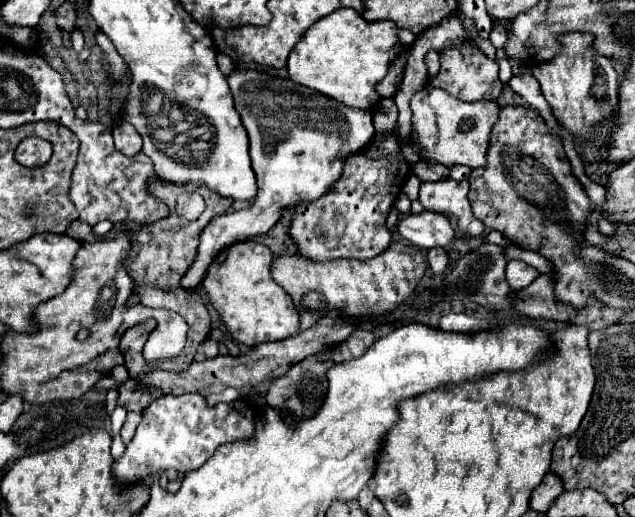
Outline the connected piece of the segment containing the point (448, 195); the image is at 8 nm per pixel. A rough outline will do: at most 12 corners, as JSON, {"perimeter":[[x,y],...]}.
{"perimeter":[[442,179],[420,185],[428,211],[452,215],[466,237],[482,237],[484,223],[470,209],[470,183]]}

